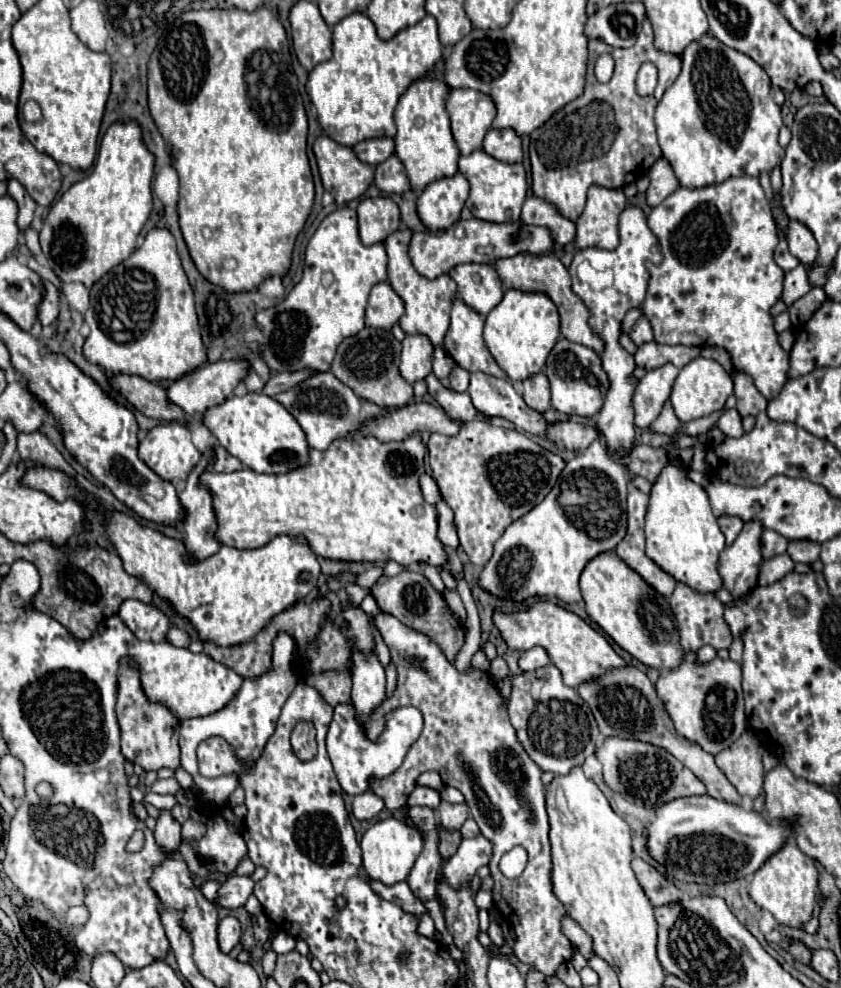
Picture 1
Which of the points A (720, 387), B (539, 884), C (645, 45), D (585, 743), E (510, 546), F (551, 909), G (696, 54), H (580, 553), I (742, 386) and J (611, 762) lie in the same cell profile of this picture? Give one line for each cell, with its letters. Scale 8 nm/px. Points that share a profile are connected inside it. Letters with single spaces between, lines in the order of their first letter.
A
B F
C
D
E H
G
I
J

